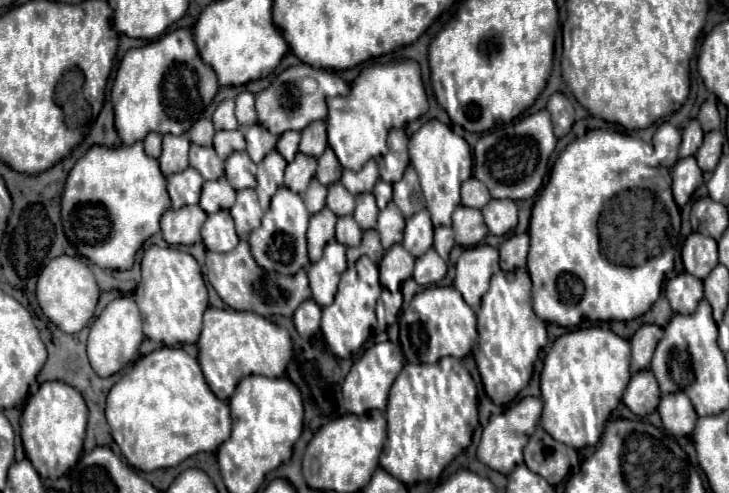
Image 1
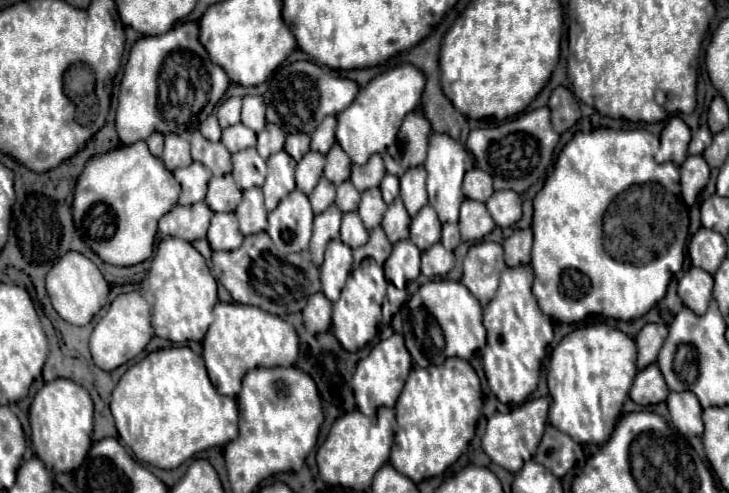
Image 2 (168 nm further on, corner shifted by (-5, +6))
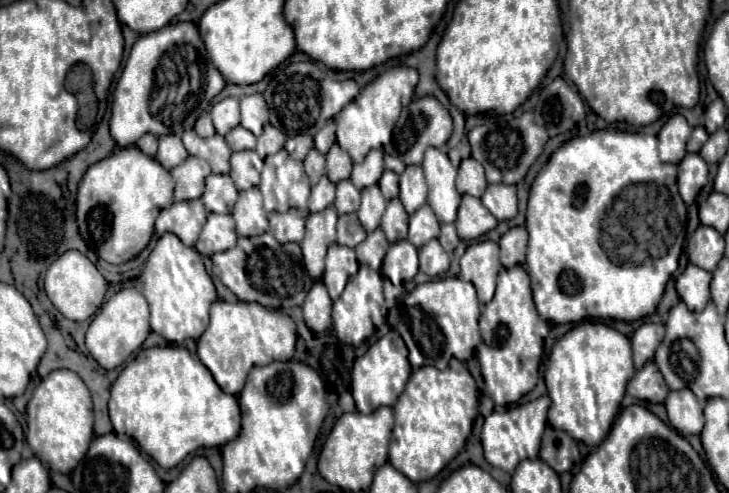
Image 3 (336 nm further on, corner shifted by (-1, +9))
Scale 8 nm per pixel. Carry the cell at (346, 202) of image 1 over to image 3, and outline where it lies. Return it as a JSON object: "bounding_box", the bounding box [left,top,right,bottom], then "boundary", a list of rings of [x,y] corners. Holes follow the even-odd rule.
{"bounding_box":[335,180,361,214],"boundary":[[[341,180],[341,184],[337,184],[335,208],[337,208],[339,214],[357,212],[359,200],[361,200],[361,192],[351,184],[351,180]]]}

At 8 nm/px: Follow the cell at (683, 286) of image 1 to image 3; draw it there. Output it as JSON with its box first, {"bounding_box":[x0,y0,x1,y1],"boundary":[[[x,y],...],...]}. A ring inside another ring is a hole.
{"bounding_box":[677,264,711,312],"boundary":[[[689,264],[685,272],[677,278],[677,294],[689,310],[701,312],[709,302],[709,284],[711,274],[695,264]]]}

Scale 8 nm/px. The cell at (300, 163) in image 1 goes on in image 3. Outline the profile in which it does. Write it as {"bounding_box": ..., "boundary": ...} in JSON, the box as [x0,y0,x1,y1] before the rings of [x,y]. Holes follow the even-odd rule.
{"bounding_box":[303,148,325,186],"boundary":[[[311,148],[309,154],[305,156],[303,164],[305,164],[305,174],[309,176],[311,186],[317,184],[317,180],[325,174],[325,156],[321,152],[317,152],[315,148]]]}

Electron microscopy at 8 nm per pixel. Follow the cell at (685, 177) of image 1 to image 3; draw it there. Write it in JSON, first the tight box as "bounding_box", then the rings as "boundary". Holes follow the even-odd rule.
{"bounding_box":[679,154,707,206],"boundary":[[[687,154],[679,164],[679,194],[689,206],[695,202],[697,192],[707,184],[707,164],[699,154]]]}

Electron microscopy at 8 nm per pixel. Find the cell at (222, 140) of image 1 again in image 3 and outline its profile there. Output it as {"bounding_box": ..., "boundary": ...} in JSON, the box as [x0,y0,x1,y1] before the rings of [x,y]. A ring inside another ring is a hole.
{"bounding_box":[225,126,255,152],"boundary":[[[241,126],[233,128],[233,130],[225,136],[225,140],[227,140],[227,144],[229,144],[229,148],[231,148],[233,152],[245,150],[245,148],[249,148],[249,150],[255,148],[255,136],[253,136],[253,132],[249,132],[247,128],[241,128]]]}

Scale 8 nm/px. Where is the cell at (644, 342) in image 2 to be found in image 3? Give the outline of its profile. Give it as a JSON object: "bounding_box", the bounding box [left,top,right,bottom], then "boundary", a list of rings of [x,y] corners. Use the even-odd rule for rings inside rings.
{"bounding_box":[631,322,665,368],"boundary":[[[645,322],[635,330],[635,334],[631,338],[635,368],[641,368],[645,362],[653,360],[653,354],[657,350],[657,346],[661,344],[663,336],[665,336],[665,326],[663,324]]]}

